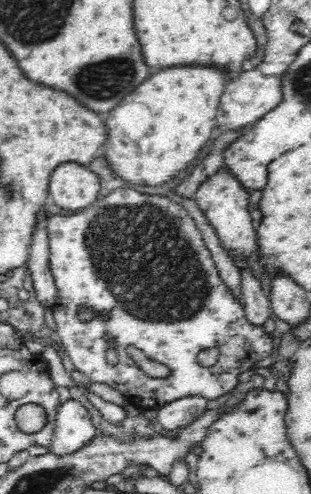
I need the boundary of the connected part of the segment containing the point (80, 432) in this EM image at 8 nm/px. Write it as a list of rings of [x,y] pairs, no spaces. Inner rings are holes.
[[[68,399],[57,408],[54,442],[50,450],[66,454],[85,446],[97,433],[90,412],[80,400]]]

